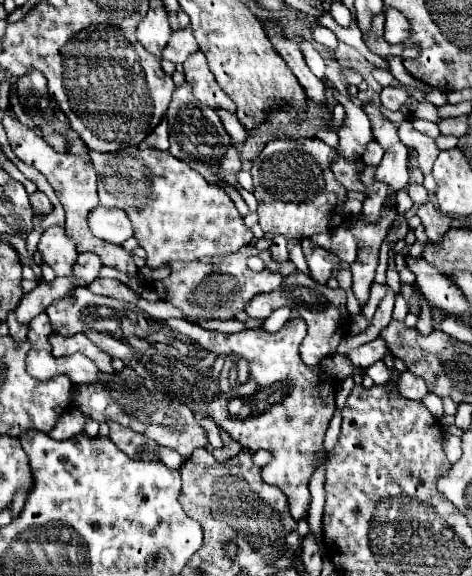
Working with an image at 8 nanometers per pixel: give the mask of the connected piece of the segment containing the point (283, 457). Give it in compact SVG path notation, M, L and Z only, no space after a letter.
M90 289L76 291L76 299L56 299L48 305L46 315L54 333L62 337L72 337L76 333L86 333L88 339L110 357L122 359L130 369L134 369L140 377L156 383L156 389L166 393L170 399L178 403L206 403L204 407L190 407L194 413L202 413L212 417L218 427L222 427L234 441L242 445L242 449L266 449L272 453L272 459L262 467L262 481L278 487L288 497L290 515L300 521L308 517L310 507L310 491L308 481L314 473L314 453L322 447L324 433L336 409L336 391L338 381L332 373L324 371L320 365L314 369L308 367L300 359L299 347L307 334L307 326L302 317L290 319L278 333L268 333L264 329L252 329L242 333L224 335L218 331L206 331L198 325L182 319L154 319L146 315L140 307L124 301L116 301L110 297L94 295Z

